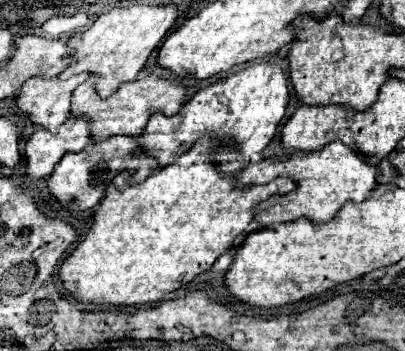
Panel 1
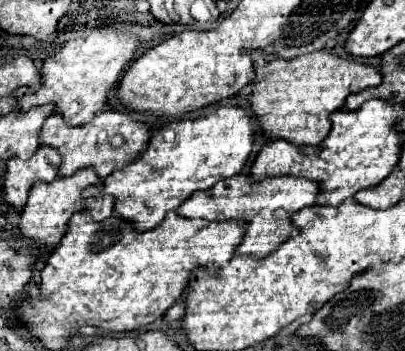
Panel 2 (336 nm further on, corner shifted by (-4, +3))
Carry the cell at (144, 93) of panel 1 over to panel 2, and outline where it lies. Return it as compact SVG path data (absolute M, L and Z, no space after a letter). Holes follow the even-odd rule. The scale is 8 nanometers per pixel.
M108 110L96 118L96 124L90 122L80 128L68 128L60 114L52 114L42 126L40 146L52 146L60 152L62 162L58 168L58 176L66 178L66 176L76 174L82 168L94 168L98 178L104 180L116 168L124 168L136 162L140 154L144 152L144 148L148 146L148 138L150 138L146 124L130 120L126 112L118 112L118 130L112 130L114 124L116 124L116 116L114 112L108 112Z

